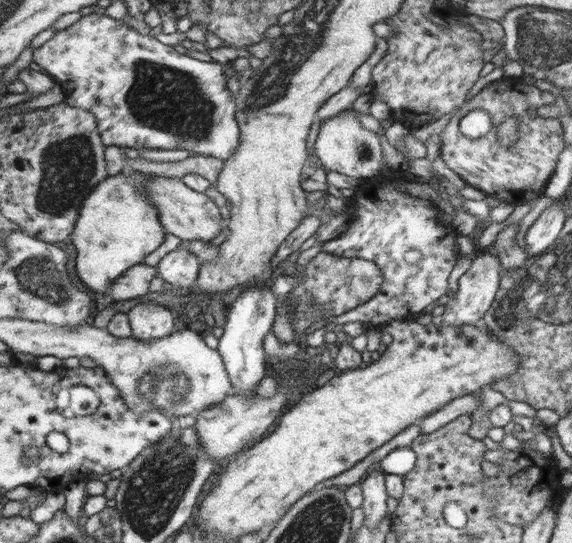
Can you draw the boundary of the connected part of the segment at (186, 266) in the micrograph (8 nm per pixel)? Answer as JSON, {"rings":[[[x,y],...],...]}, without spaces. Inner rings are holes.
{"rings":[[[179,246],[159,261],[159,276],[165,284],[169,283],[175,288],[189,291],[193,282],[196,282],[200,265],[197,255],[186,247]]]}

